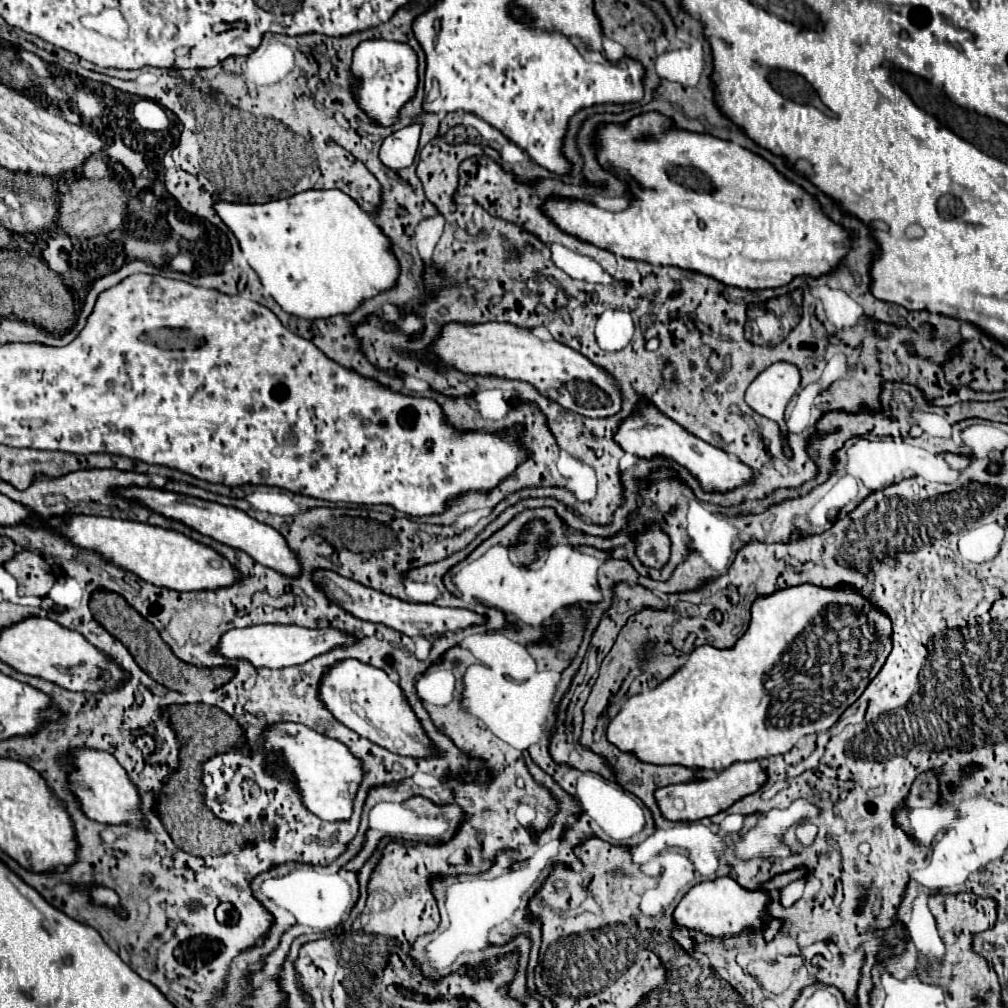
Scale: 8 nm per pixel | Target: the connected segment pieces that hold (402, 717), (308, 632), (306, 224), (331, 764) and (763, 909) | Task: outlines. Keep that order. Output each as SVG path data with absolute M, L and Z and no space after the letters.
M343 659L331 667L321 677L317 689L319 701L335 715L339 723L353 729L361 737L407 757L427 757L431 753L429 739L423 733L419 719L405 701L399 685L387 677L385 671L359 663L357 659Z
M253 625L253 627L231 629L223 633L219 639L219 645L213 647L213 653L225 659L249 661L255 669L259 667L281 669L281 667L301 665L311 657L317 657L337 645L349 645L349 643L351 643L351 637L347 637L337 629L305 629L297 625Z
M311 189L271 203L219 201L213 209L237 237L265 291L291 315L319 319L351 313L359 301L393 287L399 275L389 239L339 189Z
M273 723L263 729L263 749L265 749L265 773L277 775L279 769L293 775L295 787L301 793L303 805L325 821L343 821L351 817L351 803L361 783L363 771L361 763L349 753L349 749L299 723Z
M719 877L713 881L705 881L695 885L677 905L673 913L673 923L683 929L703 931L705 935L739 935L739 931L747 931L747 927L765 927L767 919L767 903L771 903L771 891L743 891L739 883L731 877Z

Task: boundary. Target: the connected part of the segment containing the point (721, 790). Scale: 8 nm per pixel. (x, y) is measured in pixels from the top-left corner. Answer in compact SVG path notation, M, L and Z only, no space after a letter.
M749 761L749 763L733 763L731 767L723 769L711 779L701 781L687 781L687 783L675 783L667 787L659 787L655 791L657 807L661 815L667 821L701 821L705 817L713 817L721 811L727 811L733 803L739 799L753 795L767 783L767 769L761 765L761 761Z

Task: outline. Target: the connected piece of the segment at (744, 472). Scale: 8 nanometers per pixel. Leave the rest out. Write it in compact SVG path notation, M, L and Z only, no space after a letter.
M639 399L637 411L619 423L619 427L615 431L615 443L619 443L619 447L625 453L631 453L637 457L647 457L647 459L651 459L655 455L671 457L673 461L677 461L679 465L689 469L701 481L703 489L707 489L707 491L733 489L737 485L747 483L753 477L753 473L747 465L743 465L737 459L733 461L725 451L719 451L717 447L703 443L703 439L691 435L689 431L683 431L683 427L679 427L679 423L675 423L673 419L667 419L667 415L663 415L663 411L655 411L655 407L651 407L651 403L647 403L647 399Z

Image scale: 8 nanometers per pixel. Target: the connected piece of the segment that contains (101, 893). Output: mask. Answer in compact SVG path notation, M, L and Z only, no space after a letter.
M97 887L97 889L93 889L93 899L95 899L95 903L109 905L109 907L117 907L117 905L119 905L119 897L117 897L117 893L111 891L111 889L105 889L105 887Z

